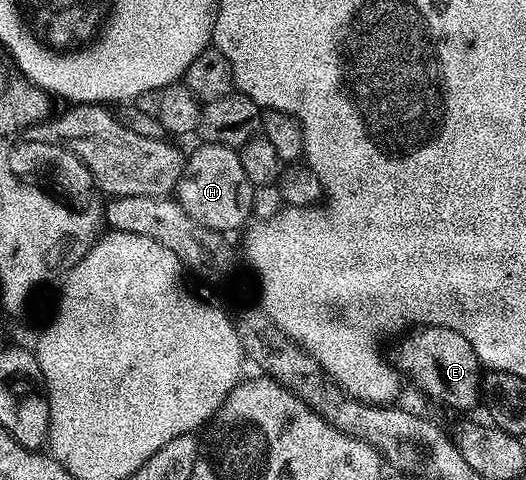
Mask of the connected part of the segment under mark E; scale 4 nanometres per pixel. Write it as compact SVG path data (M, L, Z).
M442 325L430 327L417 326L394 351L394 358L404 367L413 383L429 386L437 404L453 407L456 411L468 411L482 399L480 381L482 364L474 353L474 345L462 337L462 333L454 333L454 329L446 329Z

